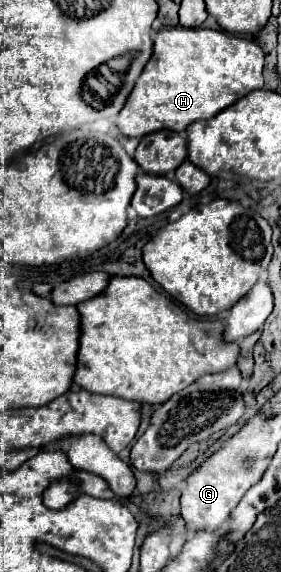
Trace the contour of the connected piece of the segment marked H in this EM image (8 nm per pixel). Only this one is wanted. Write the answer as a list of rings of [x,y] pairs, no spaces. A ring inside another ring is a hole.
[[[204,27],[158,31],[154,35],[152,57],[126,99],[124,109],[118,113],[116,125],[122,135],[134,139],[160,129],[184,133],[190,123],[210,119],[250,91],[262,89],[262,67],[264,51],[248,39]]]

